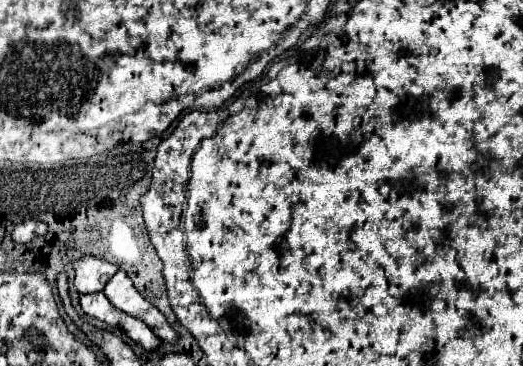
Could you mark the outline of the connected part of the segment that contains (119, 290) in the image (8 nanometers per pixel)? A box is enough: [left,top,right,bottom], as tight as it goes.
[103,269,177,343]

